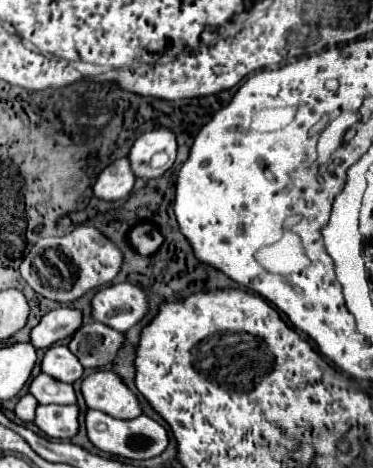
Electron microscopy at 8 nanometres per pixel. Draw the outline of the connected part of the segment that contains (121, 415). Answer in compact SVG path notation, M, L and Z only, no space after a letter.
M95 371L81 383L89 409L99 409L117 419L135 419L143 413L137 395L115 371Z

